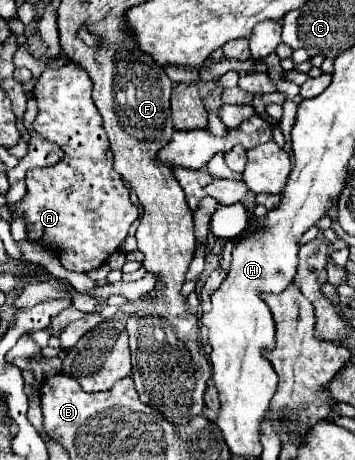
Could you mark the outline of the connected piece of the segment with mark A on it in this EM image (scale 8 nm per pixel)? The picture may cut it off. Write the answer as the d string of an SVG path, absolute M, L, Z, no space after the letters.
M70 62L70 64L64 64L64 66L60 66L60 68L46 68L46 70L40 74L40 78L38 78L38 82L36 82L36 86L34 86L34 98L36 98L36 102L38 102L38 116L36 116L36 120L32 122L34 130L36 130L42 138L46 138L46 140L54 142L56 146L60 146L62 152L64 152L64 156L62 156L62 160L60 160L58 164L54 164L54 166L48 166L48 168L32 168L32 170L26 172L26 188L28 188L28 190L26 190L24 200L16 204L16 214L20 214L20 216L26 218L26 222L28 222L28 226L26 226L28 238L30 238L30 240L36 240L36 242L40 242L44 248L56 252L58 258L60 258L60 262L62 262L62 266L64 266L66 270L72 270L72 272L88 272L88 270L92 270L92 268L102 266L102 264L106 262L106 258L108 258L112 252L116 252L116 250L120 248L120 244L124 242L124 238L126 238L126 234L128 234L130 224L138 218L138 208L130 202L130 190L128 190L128 186L124 184L124 180L120 178L120 174L116 174L116 170L114 170L114 166L112 166L112 152L110 152L110 144L108 144L108 138L106 138L104 128L102 128L102 116L100 116L100 112L98 112L98 108L94 106L94 100L92 100L92 80L90 80L88 74L84 72L84 68L80 68L80 66L72 64L72 62Z

